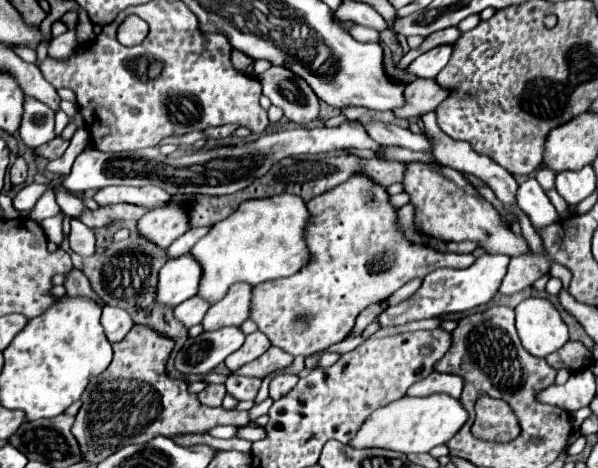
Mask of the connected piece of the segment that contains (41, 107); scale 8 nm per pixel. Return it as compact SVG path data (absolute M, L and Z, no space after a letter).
M25 98L25 114L21 120L19 136L29 148L37 148L41 144L47 144L57 134L53 130L53 118L55 112L47 108L43 102L35 98Z

